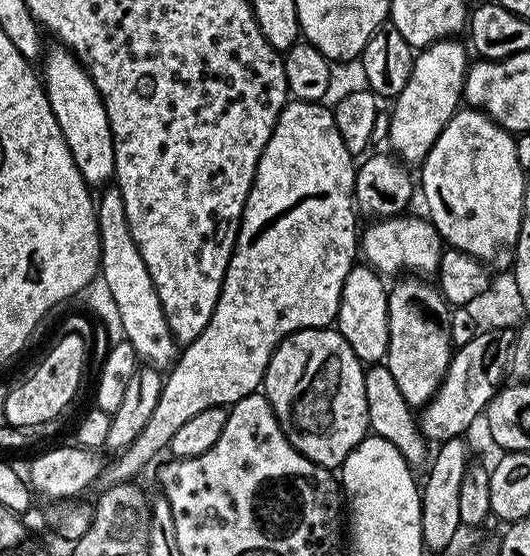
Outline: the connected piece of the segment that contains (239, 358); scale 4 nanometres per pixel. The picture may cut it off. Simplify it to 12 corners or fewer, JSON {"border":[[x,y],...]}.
{"border":[[288,100],[217,307],[182,346],[125,485],[181,423],[262,386],[326,329],[357,261],[356,158]]}

